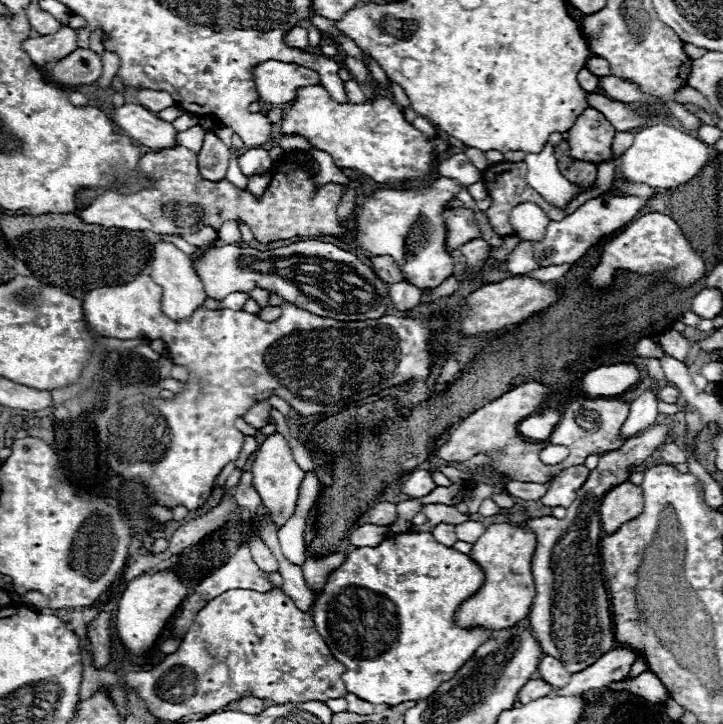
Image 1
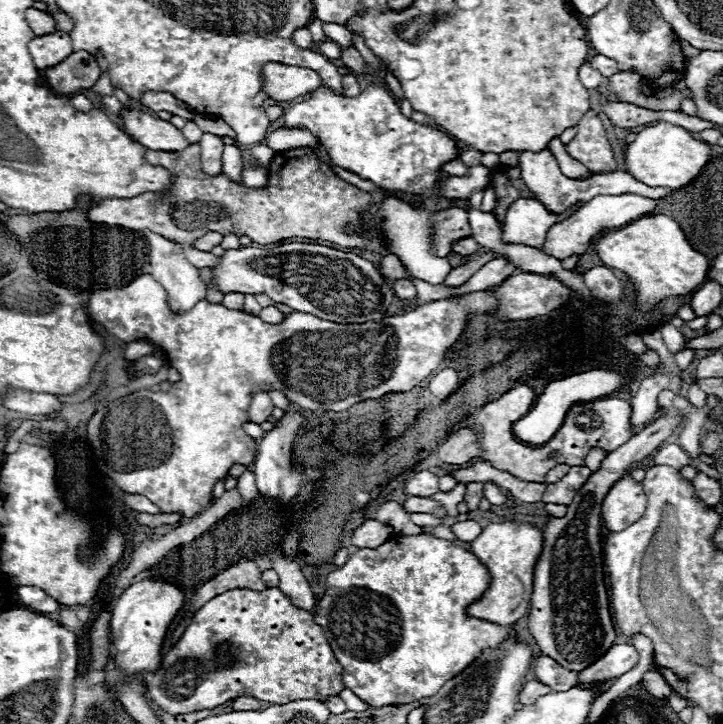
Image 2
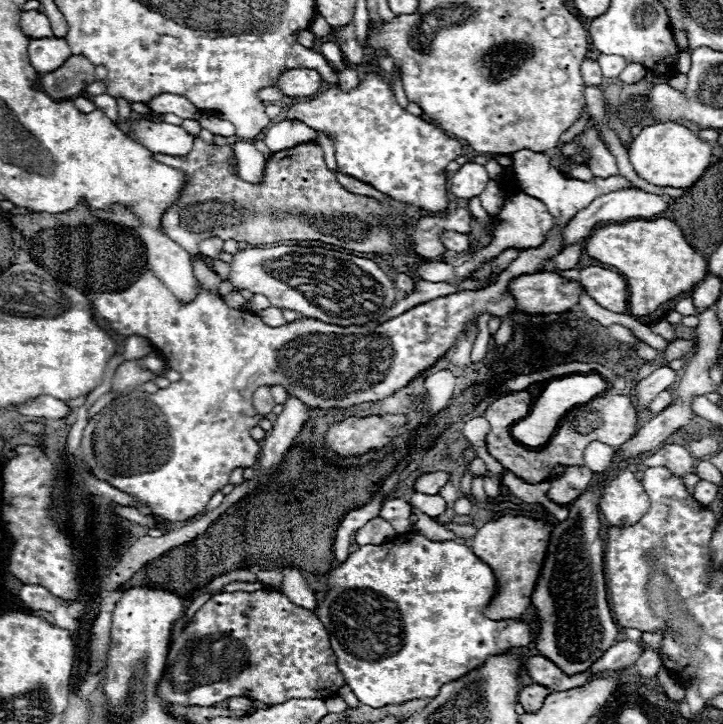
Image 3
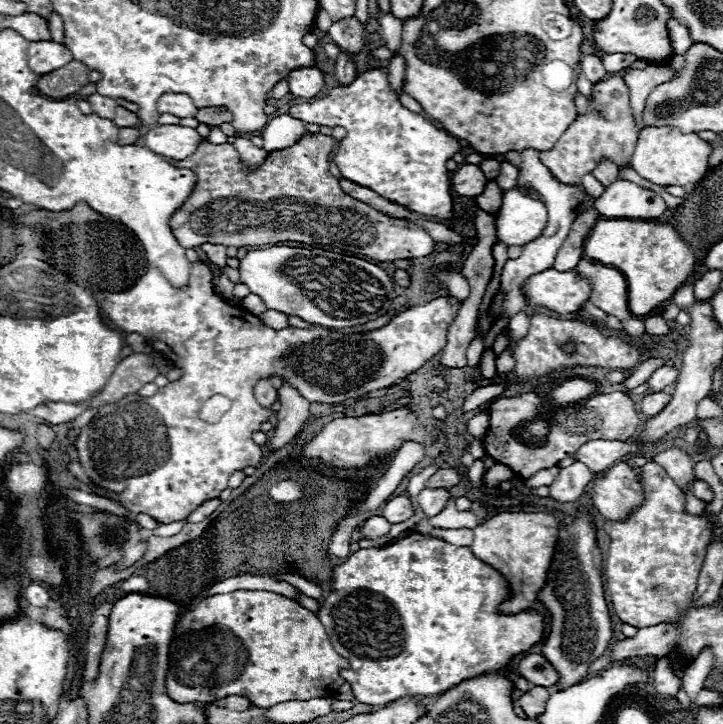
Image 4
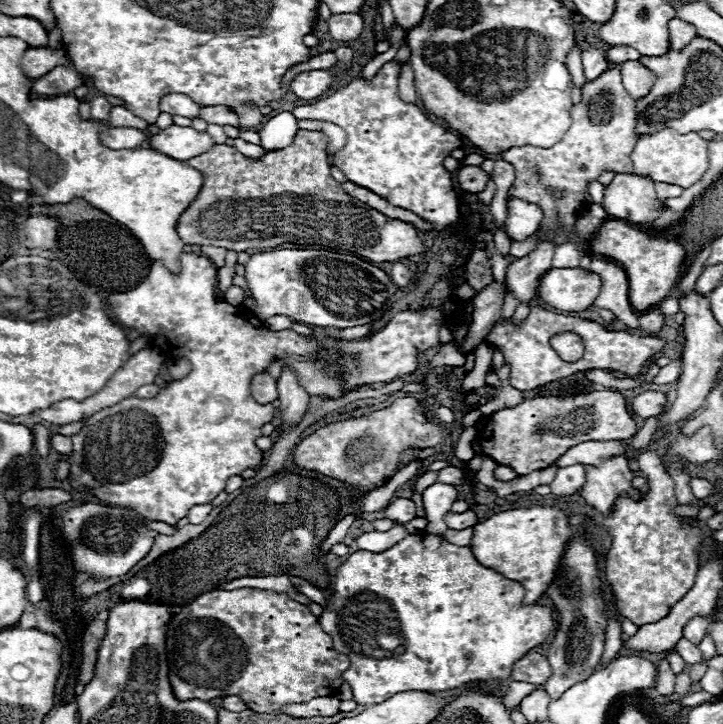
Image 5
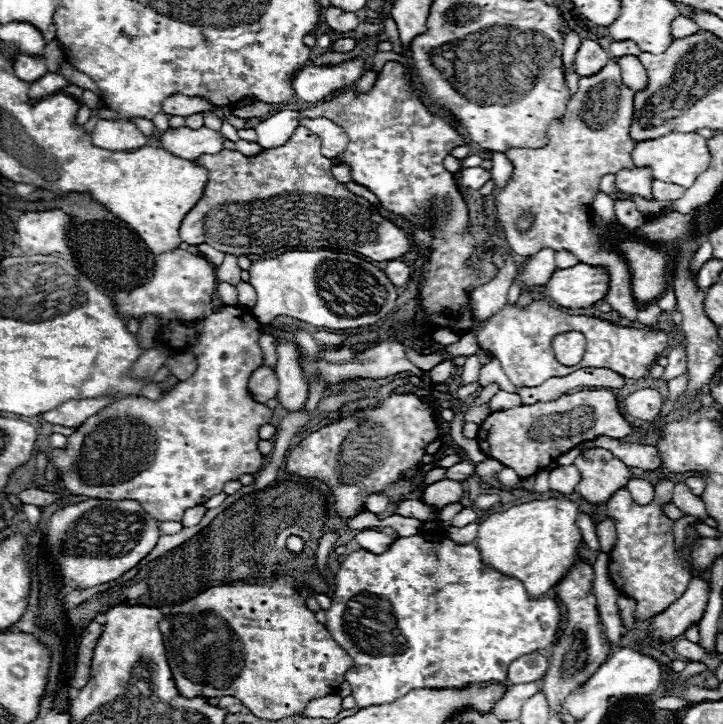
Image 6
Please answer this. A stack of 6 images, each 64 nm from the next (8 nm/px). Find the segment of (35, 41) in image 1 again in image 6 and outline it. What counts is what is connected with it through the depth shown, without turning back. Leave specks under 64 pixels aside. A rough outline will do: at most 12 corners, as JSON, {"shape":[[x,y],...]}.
{"shape":[[16,56],[16,78],[24,82],[46,74],[44,58]]}

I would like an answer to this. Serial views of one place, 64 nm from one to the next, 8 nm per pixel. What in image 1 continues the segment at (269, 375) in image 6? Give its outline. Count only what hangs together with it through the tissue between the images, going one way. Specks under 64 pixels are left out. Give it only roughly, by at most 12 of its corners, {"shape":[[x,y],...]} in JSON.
{"shape":[[268,400],[256,402],[244,420],[254,428],[270,422]]}

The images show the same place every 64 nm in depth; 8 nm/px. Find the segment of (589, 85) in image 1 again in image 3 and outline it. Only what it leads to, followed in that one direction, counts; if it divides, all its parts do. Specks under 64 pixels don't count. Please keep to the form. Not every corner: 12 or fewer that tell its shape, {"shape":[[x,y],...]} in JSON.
{"shape":[[586,58],[582,70],[584,84],[606,80],[596,60]]}

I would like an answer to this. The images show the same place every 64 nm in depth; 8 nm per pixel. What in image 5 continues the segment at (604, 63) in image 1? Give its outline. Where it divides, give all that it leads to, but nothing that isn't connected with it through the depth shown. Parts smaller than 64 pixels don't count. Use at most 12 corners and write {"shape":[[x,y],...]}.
{"shape":[[610,48],[606,58],[610,64],[638,60],[640,52],[634,48]]}

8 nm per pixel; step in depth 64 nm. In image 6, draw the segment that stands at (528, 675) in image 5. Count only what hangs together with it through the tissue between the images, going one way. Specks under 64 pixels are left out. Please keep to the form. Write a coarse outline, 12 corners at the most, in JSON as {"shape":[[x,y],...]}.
{"shape":[[538,652],[516,658],[506,680],[522,684],[548,670],[548,658]]}

